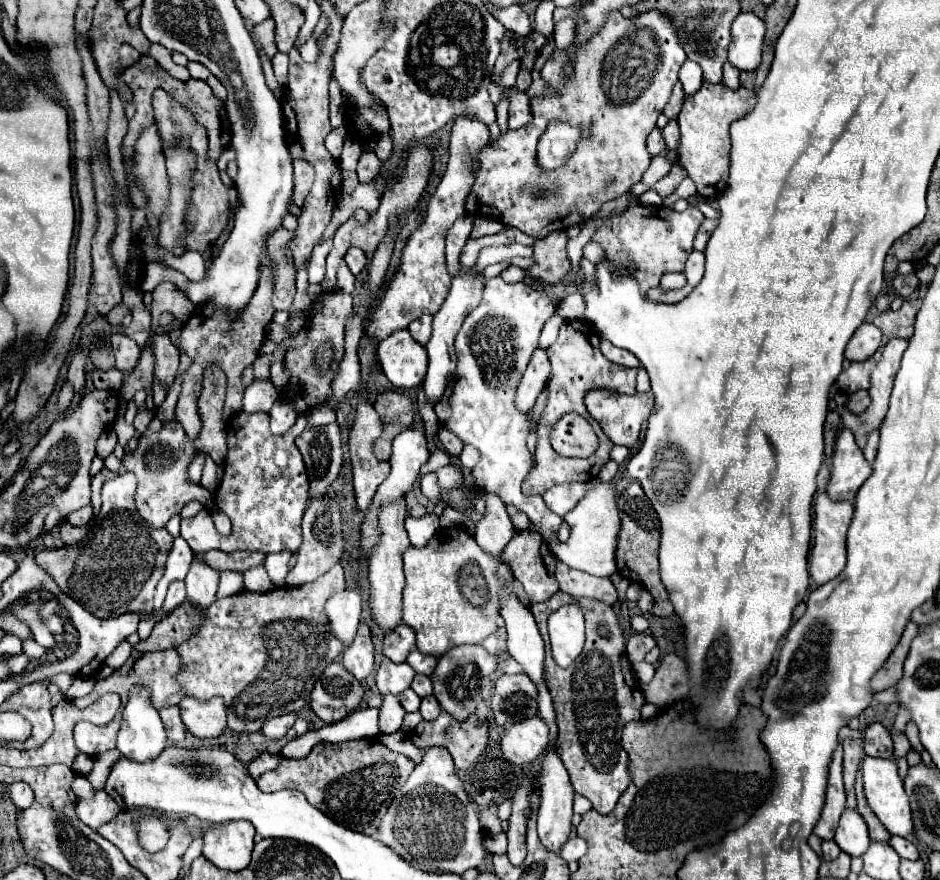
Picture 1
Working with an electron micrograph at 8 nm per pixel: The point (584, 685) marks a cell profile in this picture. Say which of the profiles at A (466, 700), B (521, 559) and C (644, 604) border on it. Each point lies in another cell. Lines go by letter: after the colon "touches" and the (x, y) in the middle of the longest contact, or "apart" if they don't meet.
A: apart
B: touches (546, 600)
C: apart

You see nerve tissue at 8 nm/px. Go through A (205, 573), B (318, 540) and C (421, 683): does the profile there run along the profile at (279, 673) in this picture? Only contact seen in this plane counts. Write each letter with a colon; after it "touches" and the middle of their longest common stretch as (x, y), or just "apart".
A: touches (210, 605)
B: touches (314, 580)
C: apart

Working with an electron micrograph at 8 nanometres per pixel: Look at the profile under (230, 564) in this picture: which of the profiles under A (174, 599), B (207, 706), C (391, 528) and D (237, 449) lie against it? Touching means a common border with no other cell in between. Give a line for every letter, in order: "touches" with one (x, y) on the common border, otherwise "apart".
A: apart
B: apart
C: apart
D: touches (230, 552)

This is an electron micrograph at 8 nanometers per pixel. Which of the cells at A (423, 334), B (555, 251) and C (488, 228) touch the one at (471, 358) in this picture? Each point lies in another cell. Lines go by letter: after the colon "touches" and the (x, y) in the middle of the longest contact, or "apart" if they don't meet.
A: apart
B: touches (533, 282)
C: apart

